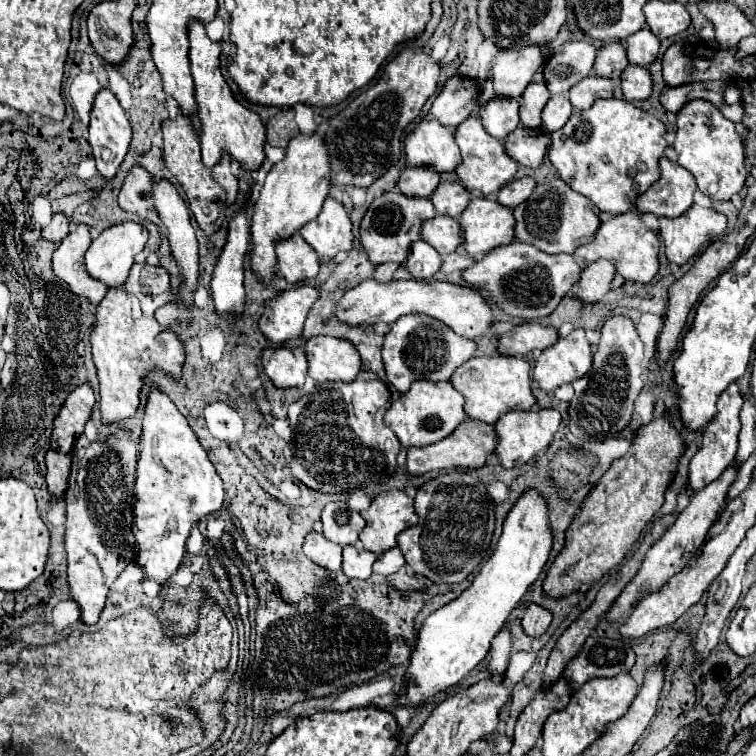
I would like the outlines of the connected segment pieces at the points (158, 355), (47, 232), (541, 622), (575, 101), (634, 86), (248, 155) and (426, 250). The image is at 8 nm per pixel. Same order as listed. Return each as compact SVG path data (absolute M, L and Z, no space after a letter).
M136 263L136 265L132 265L124 287L108 291L106 297L96 307L96 325L92 329L90 345L92 345L92 359L94 359L94 365L98 371L98 379L100 379L100 411L102 411L100 421L104 425L120 423L120 421L136 415L136 409L140 405L142 383L148 379L148 373L152 369L160 369L166 375L172 375L174 379L178 379L182 375L182 365L184 365L184 357L186 357L184 343L180 341L176 331L160 327L158 321L154 319L154 311L168 301L168 295L170 295L168 271L162 267L150 267L150 265Z
M56 213L52 217L52 223L48 227L42 229L42 237L50 243L60 243L70 231L70 225L68 225L68 219L62 215L62 213Z
M530 605L526 611L524 611L524 617L522 617L522 631L532 637L532 639L538 639L550 625L552 621L552 613L542 609L540 605Z
M590 73L586 81L580 81L570 89L570 103L576 111L590 109L596 99L610 99L614 93L612 81L608 77L600 77L596 73Z
M628 65L622 73L622 93L628 101L644 101L652 93L652 75L648 69Z
M198 21L190 23L190 65L196 89L196 103L198 103L198 119L202 123L200 133L200 147L202 147L202 161L206 167L214 167L224 155L238 161L242 169L256 171L264 159L264 143L266 143L266 129L260 117L248 111L242 103L238 103L220 73L220 45L210 41L204 25Z
M422 239L412 245L406 261L406 269L412 273L414 279L432 279L434 273L440 269L440 265L442 265L442 259L438 251L432 249L432 245L428 245Z

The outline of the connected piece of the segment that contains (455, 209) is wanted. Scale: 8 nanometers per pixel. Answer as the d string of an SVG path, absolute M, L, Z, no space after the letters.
M442 181L430 199L438 215L458 219L466 205L470 203L470 191L458 181Z

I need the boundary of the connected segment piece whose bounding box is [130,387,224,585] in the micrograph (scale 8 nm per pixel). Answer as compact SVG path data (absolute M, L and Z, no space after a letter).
M156 387L150 389L144 409L142 449L138 455L134 483L138 499L132 509L134 519L130 529L134 535L136 563L144 569L144 579L164 585L184 559L186 539L190 537L192 525L208 519L222 507L224 489L222 479L188 421Z

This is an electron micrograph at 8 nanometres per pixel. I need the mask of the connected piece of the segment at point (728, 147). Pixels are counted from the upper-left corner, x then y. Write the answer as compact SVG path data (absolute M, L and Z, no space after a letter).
M692 101L678 111L674 149L678 153L678 163L696 177L698 191L712 201L730 201L730 197L744 187L748 177L744 141L736 131L736 125L726 119L718 107L710 105L710 101Z

